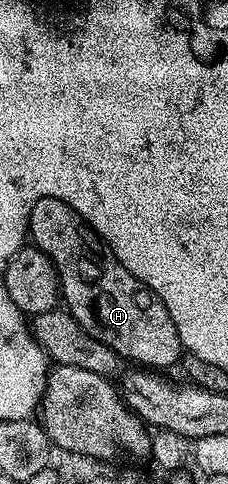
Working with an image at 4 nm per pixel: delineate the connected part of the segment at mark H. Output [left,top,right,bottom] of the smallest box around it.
[29,198,185,370]

